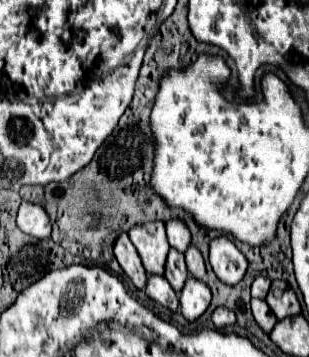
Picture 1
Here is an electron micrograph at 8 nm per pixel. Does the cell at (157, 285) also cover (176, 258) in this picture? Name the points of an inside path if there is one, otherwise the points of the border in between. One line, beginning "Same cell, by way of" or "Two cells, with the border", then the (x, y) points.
Two cells, with the border (164, 276), (166, 277), (166, 280), (168, 280), (168, 282), (170, 283), (170, 286), (172, 286), (172, 288), (176, 291), (176, 294), (179, 295)

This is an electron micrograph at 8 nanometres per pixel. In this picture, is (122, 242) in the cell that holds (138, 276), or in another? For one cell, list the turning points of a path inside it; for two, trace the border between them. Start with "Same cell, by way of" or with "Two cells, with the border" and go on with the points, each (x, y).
Same cell, by way of (129, 245)

